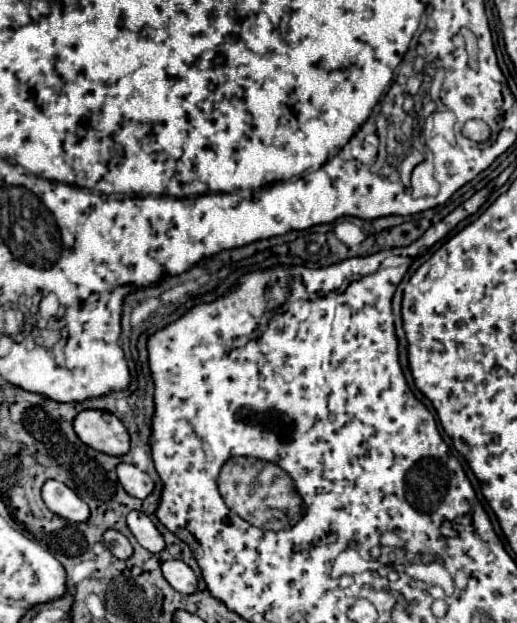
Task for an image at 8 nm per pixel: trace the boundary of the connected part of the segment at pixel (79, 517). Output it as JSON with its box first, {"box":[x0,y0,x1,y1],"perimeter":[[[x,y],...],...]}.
{"box":[42,479,90,523],"perimeter":[[[52,479],[46,481],[42,487],[42,499],[52,513],[56,513],[58,517],[64,517],[68,521],[82,523],[90,517],[88,505],[60,481],[52,481]]]}

